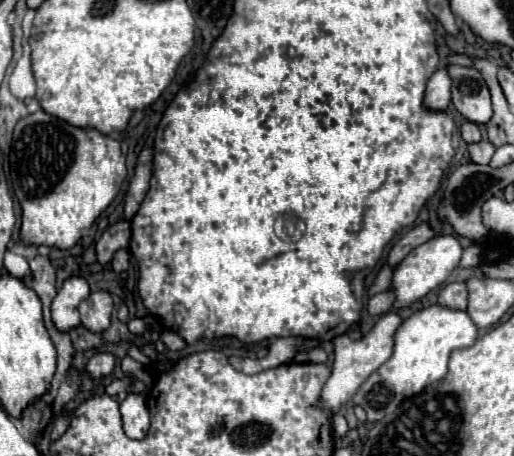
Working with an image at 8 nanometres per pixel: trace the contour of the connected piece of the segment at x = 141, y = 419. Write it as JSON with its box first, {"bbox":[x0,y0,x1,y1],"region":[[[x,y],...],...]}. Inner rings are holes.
{"bbox":[120,394,150,440],"region":[[[128,394],[128,398],[120,404],[120,414],[122,414],[122,426],[126,436],[134,440],[142,440],[150,428],[144,396]]]}

